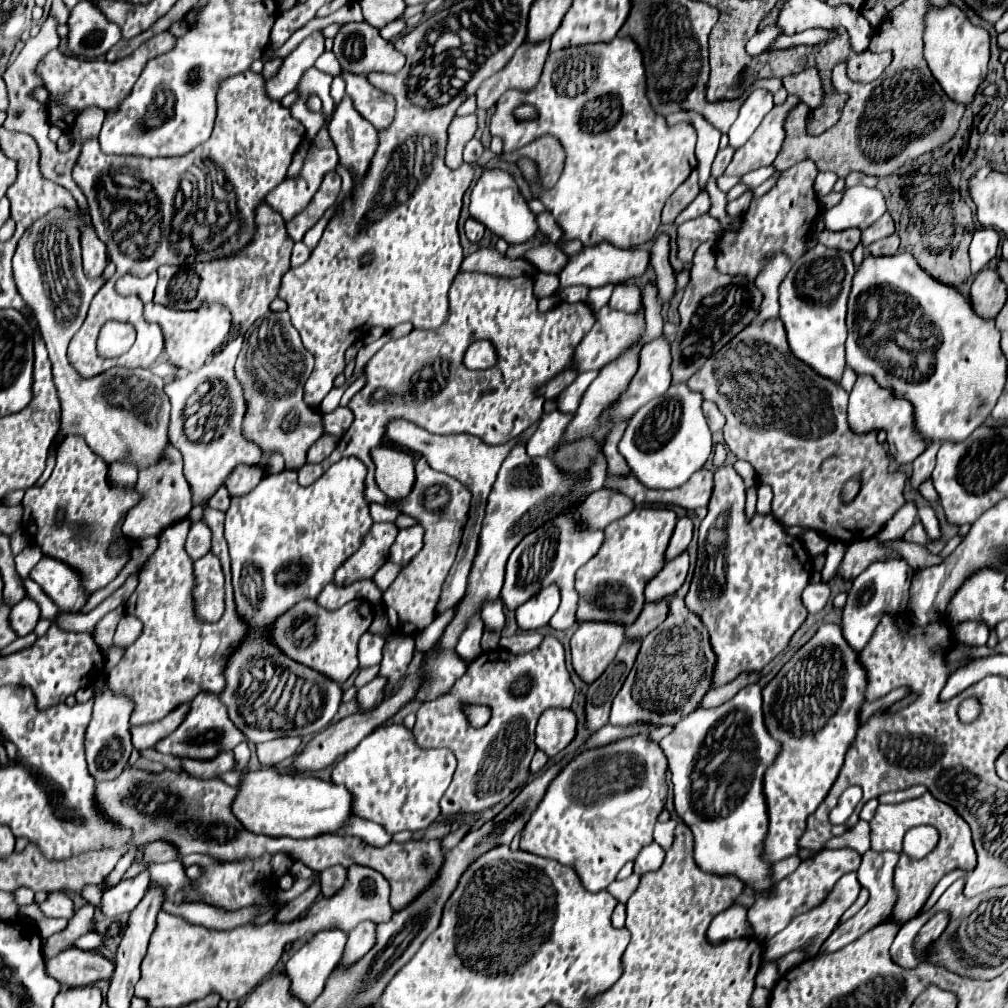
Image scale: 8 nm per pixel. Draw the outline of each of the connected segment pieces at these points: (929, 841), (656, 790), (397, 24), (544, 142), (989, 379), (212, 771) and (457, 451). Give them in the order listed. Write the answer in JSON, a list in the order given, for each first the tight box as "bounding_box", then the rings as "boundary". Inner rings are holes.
[{"bounding_box":[903,826,939,858],"boundary":[[[915,826],[905,834],[903,854],[911,858],[923,858],[933,850],[933,846],[937,846],[937,840],[939,834],[933,826]]]},{"bounding_box":[521,734,667,892],"boundary":[[[637,734],[635,738],[627,738],[627,740],[619,740],[619,742],[613,742],[605,748],[595,748],[595,750],[589,750],[589,752],[583,752],[579,754],[577,758],[573,758],[573,762],[569,762],[569,766],[565,766],[565,770],[555,778],[555,782],[551,782],[551,786],[547,788],[547,794],[545,798],[541,800],[541,804],[537,806],[537,810],[533,812],[531,820],[525,824],[525,828],[521,830],[521,850],[525,852],[531,852],[531,854],[537,854],[537,856],[543,856],[543,858],[551,858],[551,860],[557,860],[565,866],[571,866],[577,876],[581,878],[583,886],[591,892],[595,890],[601,890],[601,888],[607,888],[619,874],[619,870],[625,866],[625,862],[629,860],[635,860],[639,850],[643,850],[643,846],[651,844],[653,842],[653,826],[657,822],[657,816],[659,812],[663,810],[665,806],[665,798],[667,798],[667,758],[663,754],[663,750],[659,748],[657,742],[653,742],[649,736],[645,734]]]},{"bounding_box":[379,20,405,40],"boundary":[[[393,20],[393,22],[387,24],[385,28],[381,28],[379,32],[381,32],[381,36],[383,36],[385,40],[393,40],[393,38],[399,36],[403,30],[405,30],[405,22],[403,22],[403,20]]]},{"bounding_box":[521,136,565,188],"boundary":[[[555,136],[533,140],[521,150],[521,156],[529,156],[539,164],[543,187],[552,188],[557,183],[564,167],[565,150]]]},{"bounding_box":[845,248,1007,442],"boundary":[[[865,248],[863,262],[853,276],[847,303],[846,325],[849,334],[845,342],[846,363],[857,374],[871,374],[885,388],[891,386],[895,376],[881,362],[871,358],[863,346],[856,343],[857,336],[853,331],[857,296],[863,290],[885,284],[891,286],[891,290],[899,290],[901,294],[915,298],[921,310],[921,318],[927,320],[938,338],[938,344],[933,346],[935,370],[927,380],[905,382],[905,398],[914,407],[915,427],[930,442],[963,442],[991,414],[1007,382],[1007,360],[999,348],[999,332],[995,330],[995,322],[979,318],[965,296],[961,296],[955,288],[935,282],[931,276],[927,276],[909,254],[873,256]]]},{"bounding_box":[181,752,235,780],"boundary":[[[221,752],[211,760],[193,760],[193,758],[181,758],[181,770],[187,772],[189,776],[201,778],[201,780],[211,780],[219,778],[225,772],[235,770],[235,756],[233,752]]]},{"bounding_box":[385,418,540,616],"boundary":[[[391,418],[387,422],[385,436],[387,436],[389,442],[393,442],[395,446],[399,446],[403,450],[413,450],[413,452],[423,454],[427,458],[427,462],[429,462],[431,468],[457,478],[473,494],[473,498],[471,498],[471,510],[469,510],[469,520],[465,524],[465,534],[463,534],[463,540],[461,540],[455,564],[453,564],[453,568],[451,568],[445,584],[443,584],[441,598],[439,598],[439,604],[437,604],[437,610],[435,610],[437,616],[441,616],[447,608],[451,608],[453,604],[457,604],[459,598],[463,596],[463,590],[467,586],[467,574],[469,574],[469,568],[471,568],[471,558],[475,556],[477,542],[479,542],[479,530],[481,530],[481,522],[483,522],[483,514],[485,514],[487,494],[491,492],[491,486],[493,486],[493,482],[497,478],[501,462],[507,458],[507,454],[511,452],[513,446],[530,439],[539,423],[540,418],[531,427],[516,438],[509,440],[509,442],[505,442],[501,446],[489,446],[479,436],[473,436],[473,434],[447,434],[447,436],[439,436],[439,434],[431,434],[431,432],[423,430],[421,426],[417,426],[415,422],[409,422],[405,418]]]}]

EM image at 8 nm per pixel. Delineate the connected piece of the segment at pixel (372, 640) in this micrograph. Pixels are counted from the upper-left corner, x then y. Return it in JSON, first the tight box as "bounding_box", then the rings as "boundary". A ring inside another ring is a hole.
{"bounding_box":[359,632,385,668],"boundary":[[[365,632],[361,636],[361,640],[359,640],[359,664],[361,664],[361,668],[375,666],[375,664],[381,662],[383,642],[385,642],[383,636],[377,636],[377,634],[371,634],[371,632]]]}

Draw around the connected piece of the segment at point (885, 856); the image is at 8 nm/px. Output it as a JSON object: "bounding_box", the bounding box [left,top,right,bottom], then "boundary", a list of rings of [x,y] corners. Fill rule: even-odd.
{"bounding_box":[819,849,899,954],"boundary":[[[870,849],[862,855],[861,866],[859,866],[857,874],[859,874],[861,886],[865,886],[865,888],[871,892],[871,898],[869,898],[869,902],[863,906],[863,910],[859,910],[853,918],[841,922],[841,924],[833,930],[833,934],[823,942],[819,954],[835,952],[835,950],[843,948],[845,944],[853,942],[857,936],[861,936],[861,934],[865,934],[867,930],[871,930],[873,926],[889,920],[889,916],[891,916],[891,906],[895,904],[895,890],[893,890],[893,886],[891,886],[891,870],[895,868],[898,859],[899,854],[890,851],[876,852]]]}

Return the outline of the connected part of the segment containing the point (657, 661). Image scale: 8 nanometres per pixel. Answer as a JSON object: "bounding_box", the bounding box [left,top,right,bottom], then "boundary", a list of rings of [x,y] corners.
{"bounding_box":[609,596,715,726],"boundary":[[[671,596],[667,618],[641,642],[635,666],[613,700],[609,722],[619,726],[637,720],[649,720],[655,726],[677,724],[697,708],[699,700],[709,690],[713,662],[715,654],[709,644],[707,628],[695,612],[687,610],[681,598]]]}

